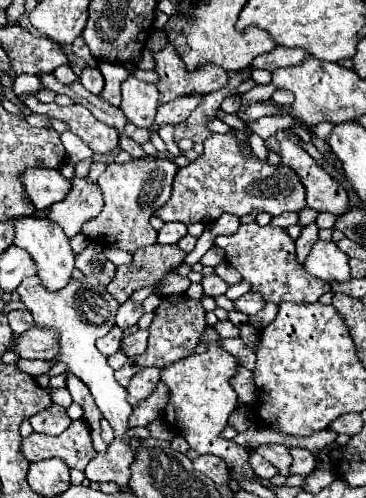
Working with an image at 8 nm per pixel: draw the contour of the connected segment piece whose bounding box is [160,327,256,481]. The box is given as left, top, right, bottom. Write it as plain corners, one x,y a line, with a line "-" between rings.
206,327
200,337
200,341
206,345
204,353
188,355
162,369
160,381
170,389
170,401
164,409
164,421
172,429
176,429
194,451
198,451
200,455
210,453
222,457
232,473
236,473
244,481
252,481
256,479
256,473
254,469
250,469
250,451
222,437
222,431
228,425
228,417
238,405
236,393
230,385
230,377
234,375
234,371
238,371
240,363
220,345
220,339
222,337
214,327

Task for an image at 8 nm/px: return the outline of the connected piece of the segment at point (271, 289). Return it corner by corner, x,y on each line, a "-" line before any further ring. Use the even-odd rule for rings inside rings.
258,223
240,225
234,235
220,235
214,239
216,247
226,251
228,263
242,275
244,281
250,283
250,291
258,291
268,303
284,303
284,301
304,301
316,303
320,295
330,291
326,281
310,277
304,267
296,259
294,239
286,233
286,229
278,229
274,225
260,227

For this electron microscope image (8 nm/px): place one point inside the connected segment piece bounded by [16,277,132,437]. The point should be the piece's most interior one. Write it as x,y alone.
83,311

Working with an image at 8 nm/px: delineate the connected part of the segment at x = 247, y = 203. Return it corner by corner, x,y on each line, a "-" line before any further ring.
210,135
204,141
204,153
192,161
188,167
178,169
174,177
174,189
170,201
156,211
164,221
180,223
212,223
222,213
246,215
266,211
270,215
280,215
284,211
302,211
306,207
306,191
294,171
278,165
272,167
268,161
260,161
254,155
244,157
238,151
236,135

